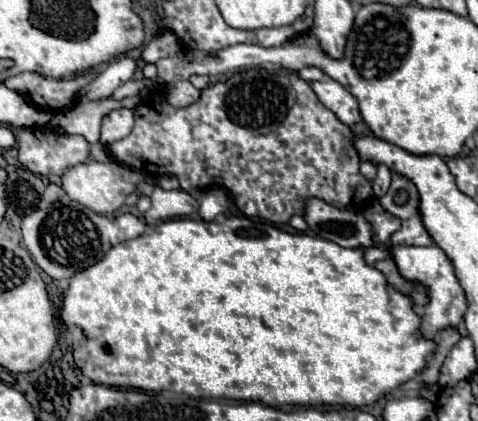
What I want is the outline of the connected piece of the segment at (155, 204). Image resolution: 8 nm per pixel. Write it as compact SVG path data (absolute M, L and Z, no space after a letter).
M155 187L151 195L151 209L145 213L145 221L147 225L155 225L165 219L189 217L197 213L197 207L199 203L183 189L163 191L161 187Z

